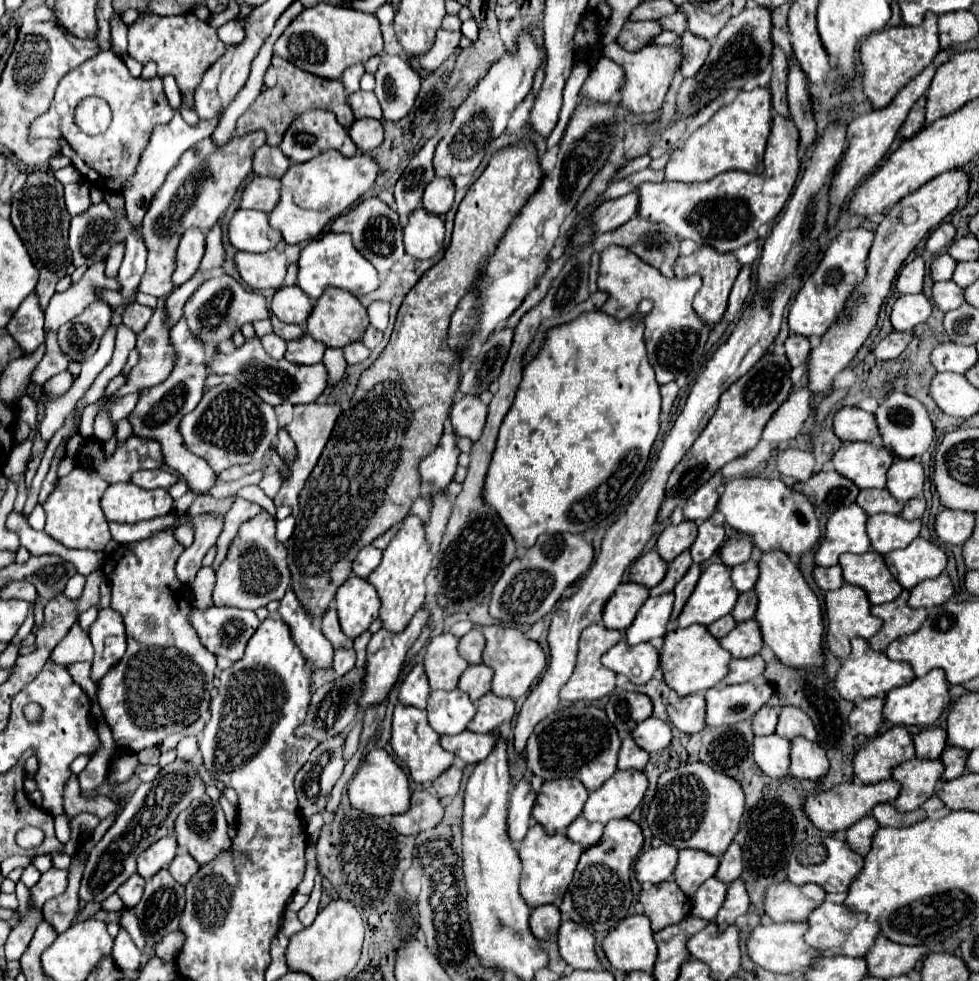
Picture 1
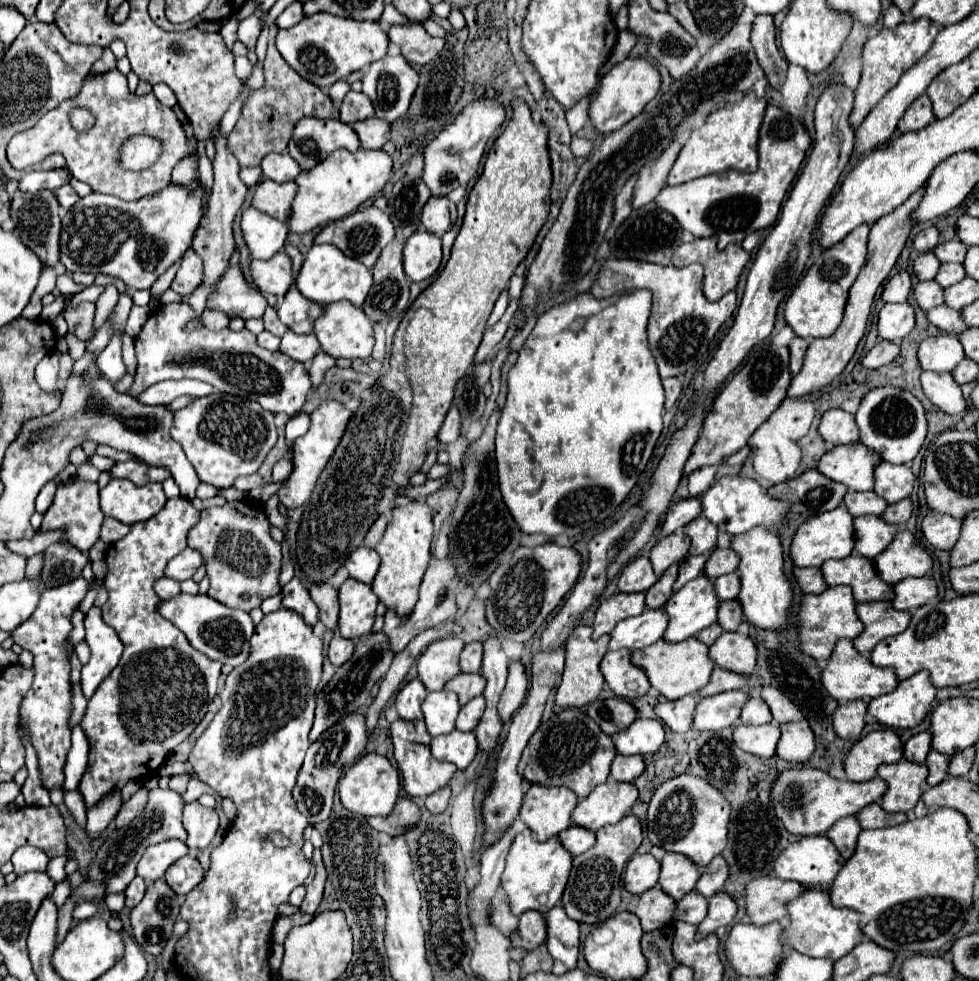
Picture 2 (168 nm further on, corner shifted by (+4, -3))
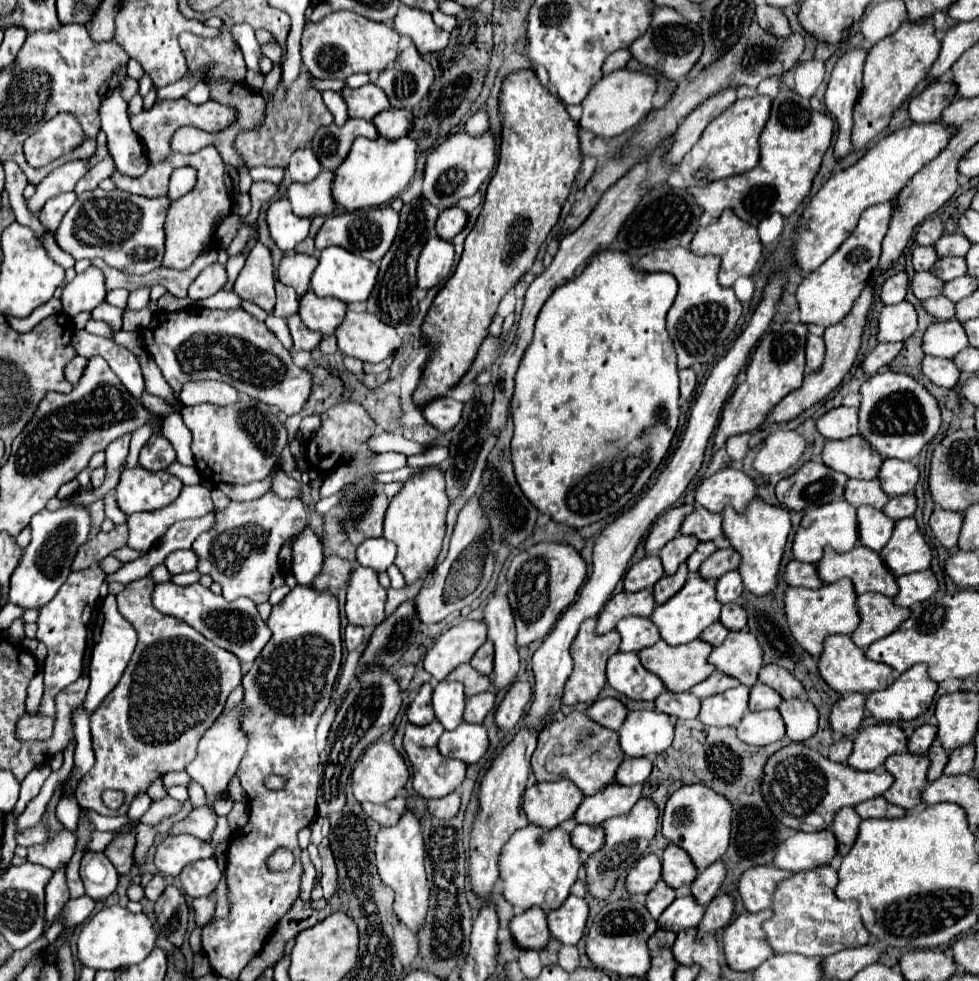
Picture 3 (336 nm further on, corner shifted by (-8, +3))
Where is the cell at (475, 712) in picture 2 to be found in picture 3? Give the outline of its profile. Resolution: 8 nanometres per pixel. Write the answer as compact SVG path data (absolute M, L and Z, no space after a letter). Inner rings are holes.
M486 691L486 693L478 693L470 699L466 699L466 713L464 713L464 721L466 723L482 723L484 717L492 711L494 707L494 693Z

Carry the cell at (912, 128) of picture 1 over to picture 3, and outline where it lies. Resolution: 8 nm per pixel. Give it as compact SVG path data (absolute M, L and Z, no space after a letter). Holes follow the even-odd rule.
M936 81L928 85L924 91L920 91L916 97L910 99L908 113L914 123L928 123L928 121L940 121L942 111L946 105L952 103L956 95L954 83L942 83Z

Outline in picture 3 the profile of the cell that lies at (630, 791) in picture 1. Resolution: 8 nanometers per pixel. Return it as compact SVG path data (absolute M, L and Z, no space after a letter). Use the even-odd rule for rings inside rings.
M610 783L596 795L584 797L580 809L576 811L576 823L600 825L610 817L626 815L636 801L642 797L642 785L620 785Z

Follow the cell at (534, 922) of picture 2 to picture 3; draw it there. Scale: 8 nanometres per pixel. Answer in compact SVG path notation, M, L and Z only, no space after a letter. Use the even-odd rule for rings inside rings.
M540 907L526 909L512 917L510 931L514 935L514 941L522 949L534 949L540 951L550 941L550 929L546 921L546 913Z

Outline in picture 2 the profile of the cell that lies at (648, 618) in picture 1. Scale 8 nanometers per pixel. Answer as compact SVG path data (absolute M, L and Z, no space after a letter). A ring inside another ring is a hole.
M646 609L636 617L622 619L610 633L608 649L642 649L656 643L668 625L668 617L662 609Z

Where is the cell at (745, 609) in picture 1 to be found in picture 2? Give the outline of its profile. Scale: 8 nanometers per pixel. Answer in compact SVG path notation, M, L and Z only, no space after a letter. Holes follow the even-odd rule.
M730 599L730 601L720 603L720 607L718 607L718 625L724 631L736 631L742 621L744 621L744 615L742 615L742 607L740 607L738 599Z

